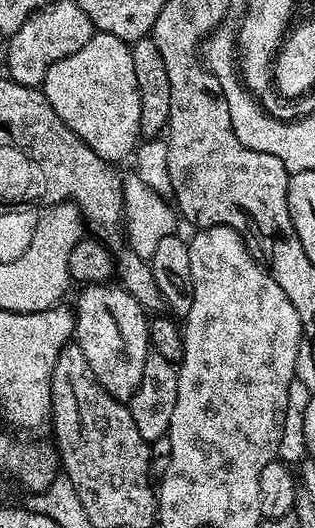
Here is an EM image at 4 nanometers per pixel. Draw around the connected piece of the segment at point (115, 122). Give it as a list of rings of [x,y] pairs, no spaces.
[[[95,33],[80,52],[72,52],[72,56],[48,68],[40,89],[48,104],[52,104],[56,116],[60,116],[60,120],[64,120],[64,124],[68,124],[68,128],[72,128],[96,156],[105,162],[119,164],[135,153],[140,142],[140,88],[136,88],[136,68],[132,68],[132,52],[127,43],[111,34]]]

